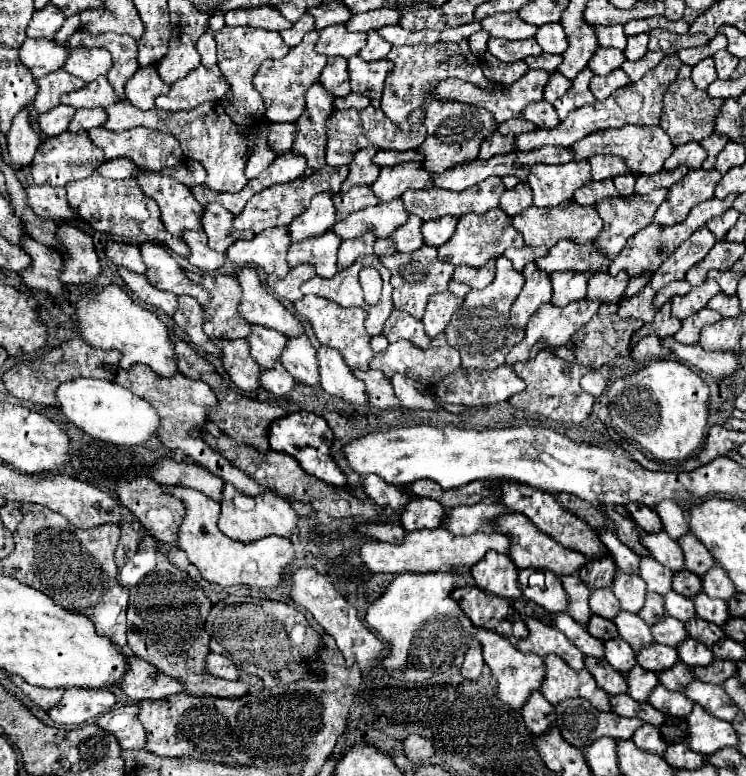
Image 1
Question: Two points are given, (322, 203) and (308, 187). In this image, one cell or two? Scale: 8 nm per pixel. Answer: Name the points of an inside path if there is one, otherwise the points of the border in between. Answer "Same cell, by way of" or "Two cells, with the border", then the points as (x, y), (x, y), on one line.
Two cells, with the border (287, 226), (296, 217), (304, 213), (307, 206), (310, 206), (314, 195), (323, 192), (332, 192), (333, 194)

